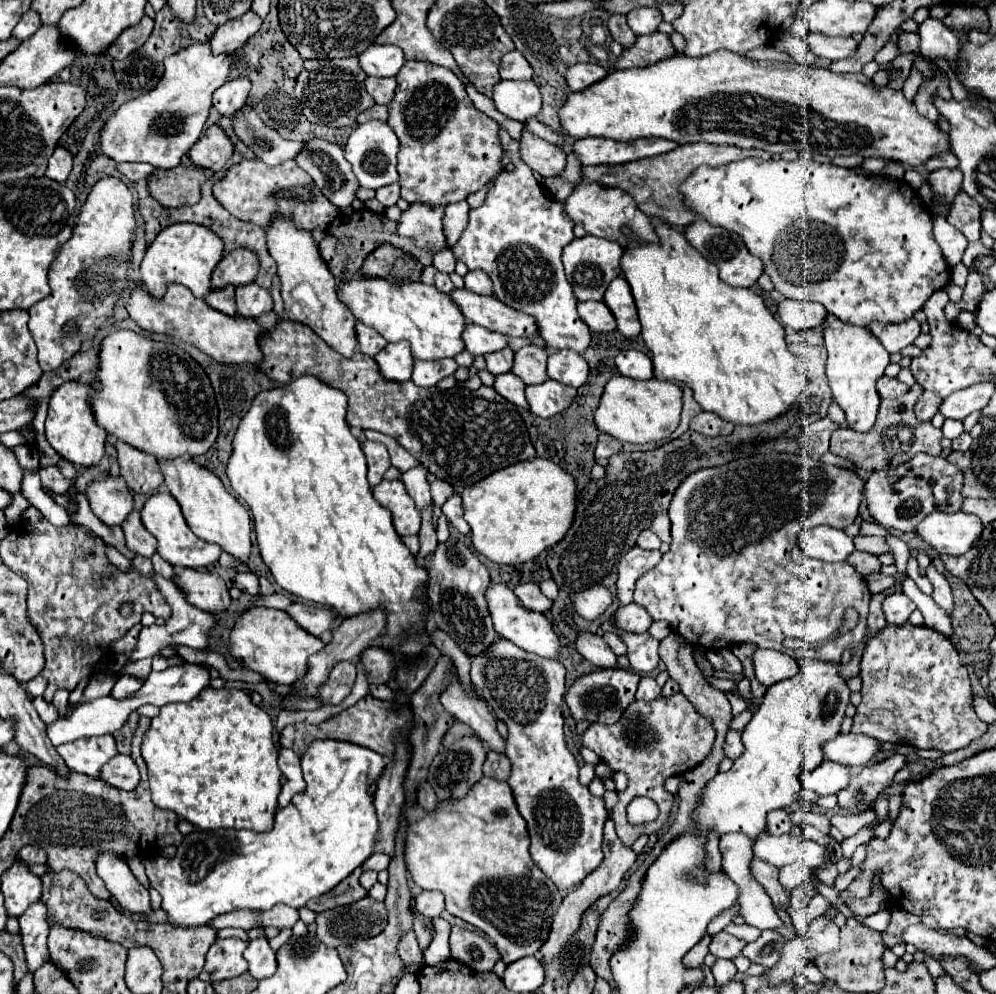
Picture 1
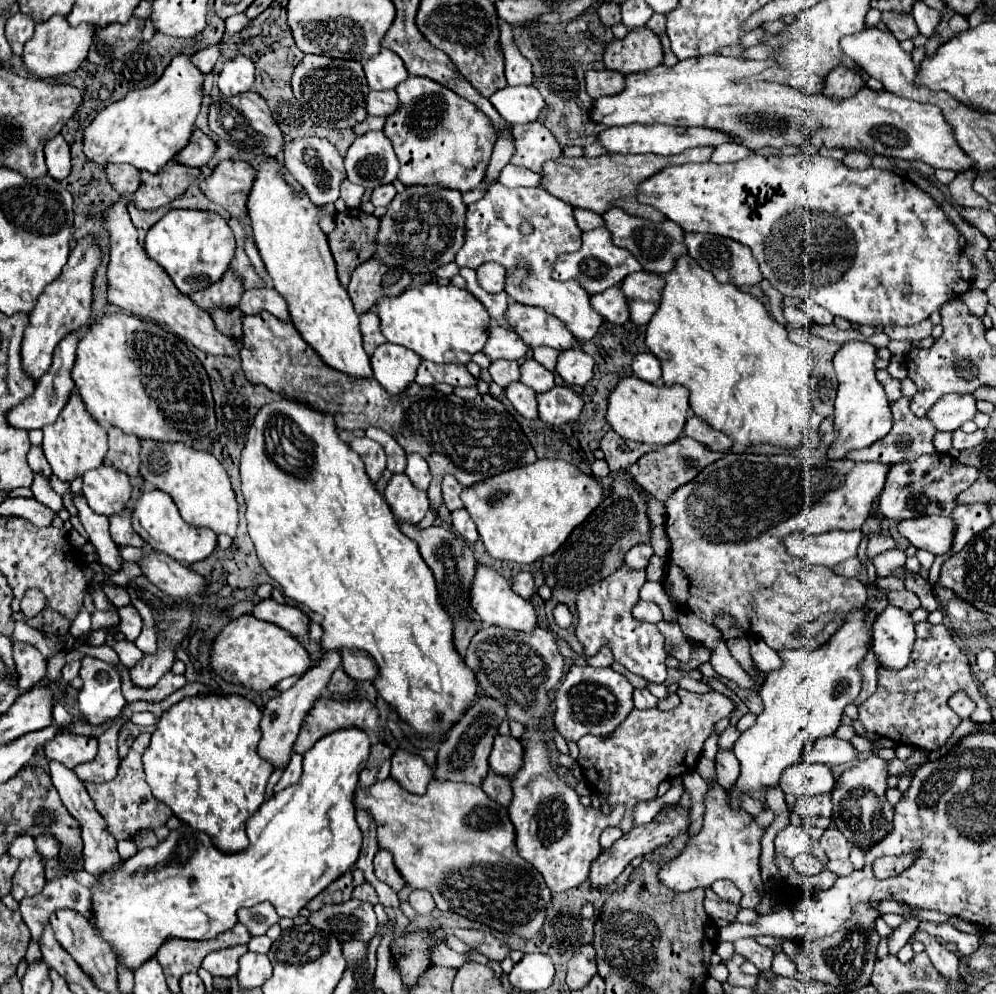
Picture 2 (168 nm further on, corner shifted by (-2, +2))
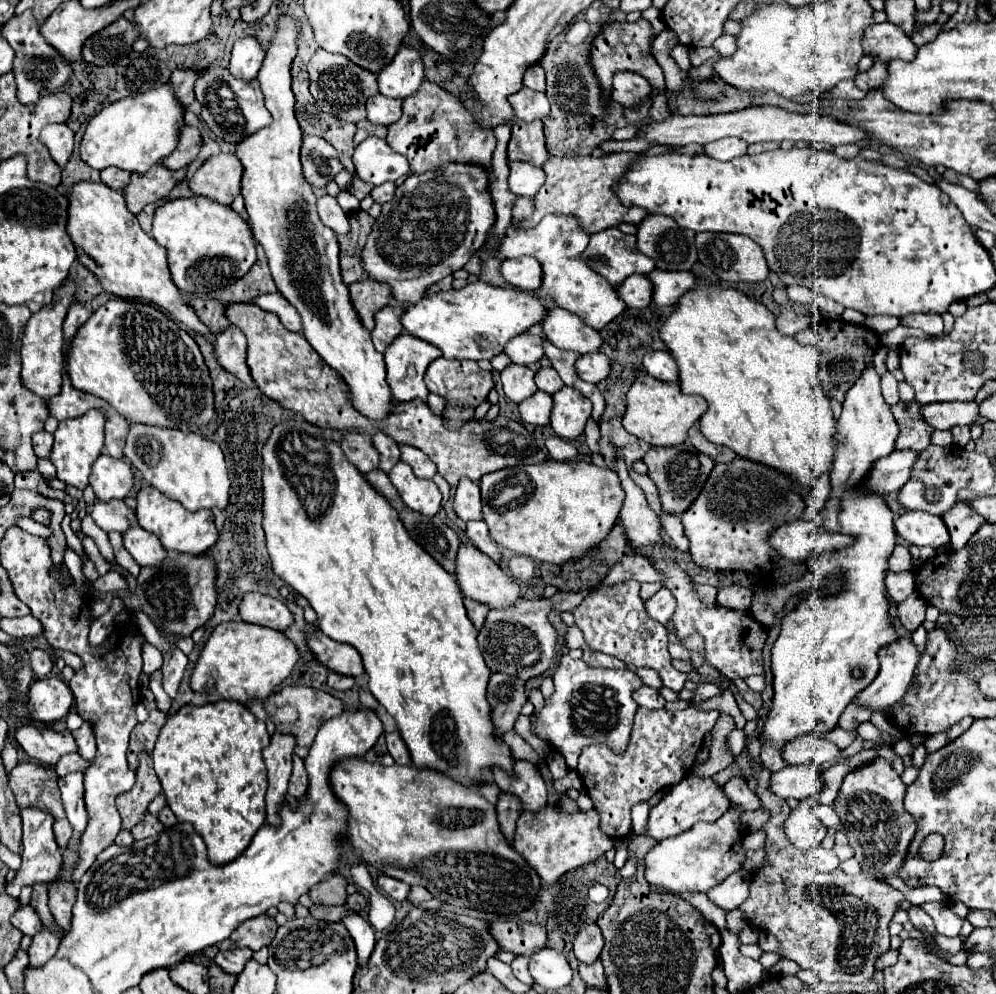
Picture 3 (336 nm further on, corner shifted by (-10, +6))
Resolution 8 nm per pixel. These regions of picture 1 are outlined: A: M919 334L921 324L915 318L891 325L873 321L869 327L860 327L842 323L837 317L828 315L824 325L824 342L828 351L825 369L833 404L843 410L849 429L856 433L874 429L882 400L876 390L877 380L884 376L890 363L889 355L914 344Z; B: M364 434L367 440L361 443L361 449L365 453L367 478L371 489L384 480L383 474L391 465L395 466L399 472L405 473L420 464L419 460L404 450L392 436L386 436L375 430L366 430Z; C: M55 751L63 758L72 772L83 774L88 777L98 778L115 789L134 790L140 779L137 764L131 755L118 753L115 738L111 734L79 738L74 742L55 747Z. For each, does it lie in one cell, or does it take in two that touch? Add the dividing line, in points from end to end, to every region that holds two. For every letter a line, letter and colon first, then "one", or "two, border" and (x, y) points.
A: two, border (868, 327), (880, 341), (889, 354)
B: two, border (367, 440), (379, 441), (386, 448), (391, 464)
C: two, border (117, 752), (101, 767), (98, 777)

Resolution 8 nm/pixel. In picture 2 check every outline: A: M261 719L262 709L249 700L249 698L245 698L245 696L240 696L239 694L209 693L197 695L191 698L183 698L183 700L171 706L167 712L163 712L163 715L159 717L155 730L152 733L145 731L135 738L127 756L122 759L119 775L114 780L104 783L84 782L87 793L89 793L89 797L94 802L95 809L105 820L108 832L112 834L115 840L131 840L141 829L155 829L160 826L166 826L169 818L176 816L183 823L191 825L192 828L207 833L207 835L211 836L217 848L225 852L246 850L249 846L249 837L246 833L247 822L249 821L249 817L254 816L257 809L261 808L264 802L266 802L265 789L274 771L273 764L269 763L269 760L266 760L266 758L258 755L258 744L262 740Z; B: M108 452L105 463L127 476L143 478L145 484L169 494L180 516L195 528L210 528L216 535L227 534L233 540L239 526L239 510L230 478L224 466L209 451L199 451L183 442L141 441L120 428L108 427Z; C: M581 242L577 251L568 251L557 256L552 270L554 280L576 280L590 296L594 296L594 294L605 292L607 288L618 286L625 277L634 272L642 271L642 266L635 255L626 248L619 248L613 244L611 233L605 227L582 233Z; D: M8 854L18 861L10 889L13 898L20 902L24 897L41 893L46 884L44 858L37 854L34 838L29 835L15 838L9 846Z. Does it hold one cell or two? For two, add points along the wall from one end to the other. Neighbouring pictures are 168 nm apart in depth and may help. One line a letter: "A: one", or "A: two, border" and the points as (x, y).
A: two, border (151, 733), (149, 743), (141, 754), (145, 780), (150, 792), (174, 815)
B: two, border (142, 441), (139, 453), (139, 472), (142, 477)
C: one
D: one

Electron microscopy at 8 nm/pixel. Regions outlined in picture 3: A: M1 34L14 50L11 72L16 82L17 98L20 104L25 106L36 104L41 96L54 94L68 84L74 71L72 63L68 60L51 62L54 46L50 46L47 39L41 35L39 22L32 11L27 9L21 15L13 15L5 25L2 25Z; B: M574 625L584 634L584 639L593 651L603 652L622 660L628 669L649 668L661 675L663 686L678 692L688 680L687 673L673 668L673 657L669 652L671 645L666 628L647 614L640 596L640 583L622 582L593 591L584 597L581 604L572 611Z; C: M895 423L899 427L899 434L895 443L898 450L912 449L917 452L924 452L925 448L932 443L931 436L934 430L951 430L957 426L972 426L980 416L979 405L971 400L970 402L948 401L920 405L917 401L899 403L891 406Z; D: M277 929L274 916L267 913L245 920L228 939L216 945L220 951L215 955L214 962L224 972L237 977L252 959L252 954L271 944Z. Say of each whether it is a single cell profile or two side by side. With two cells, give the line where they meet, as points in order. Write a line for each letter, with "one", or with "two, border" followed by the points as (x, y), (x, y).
A: one
B: one
C: two, border (921, 405), (919, 409), (920, 415), (934, 429)
D: two, border (220, 950), (243, 946), (249, 947), (254, 952)

